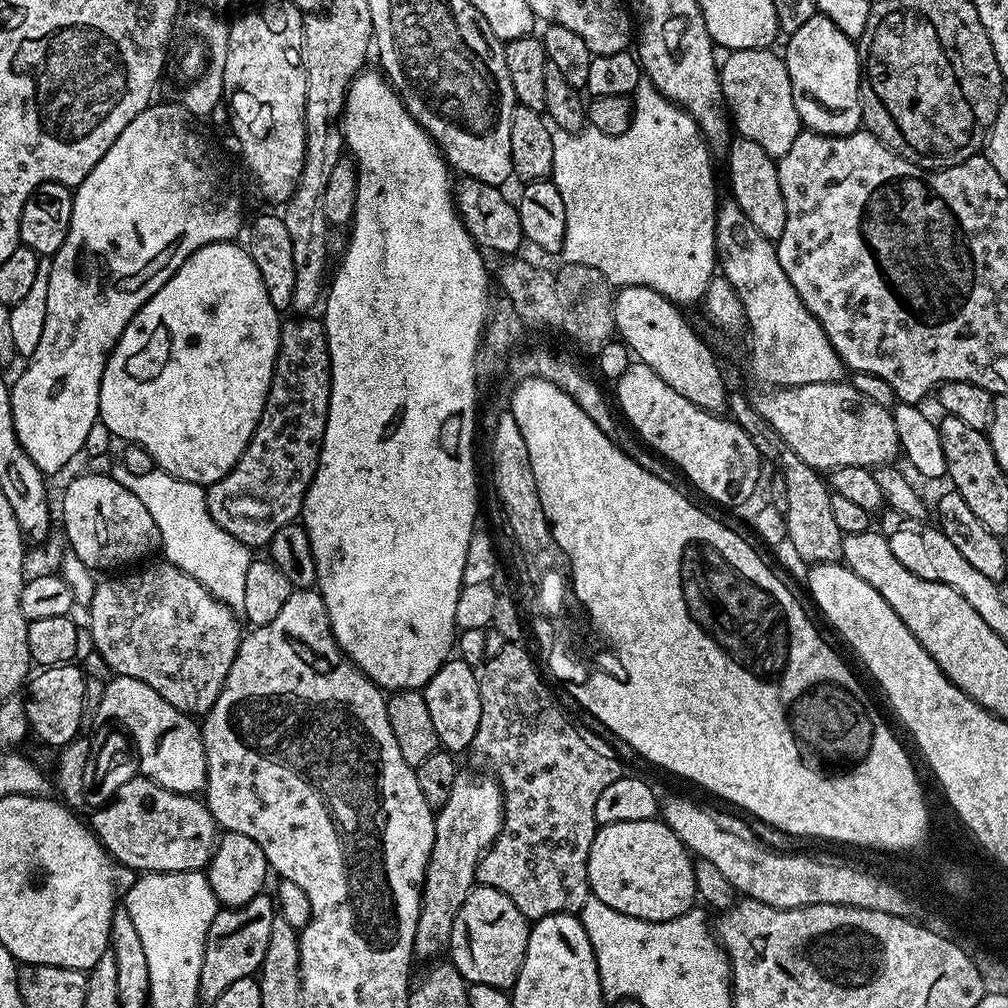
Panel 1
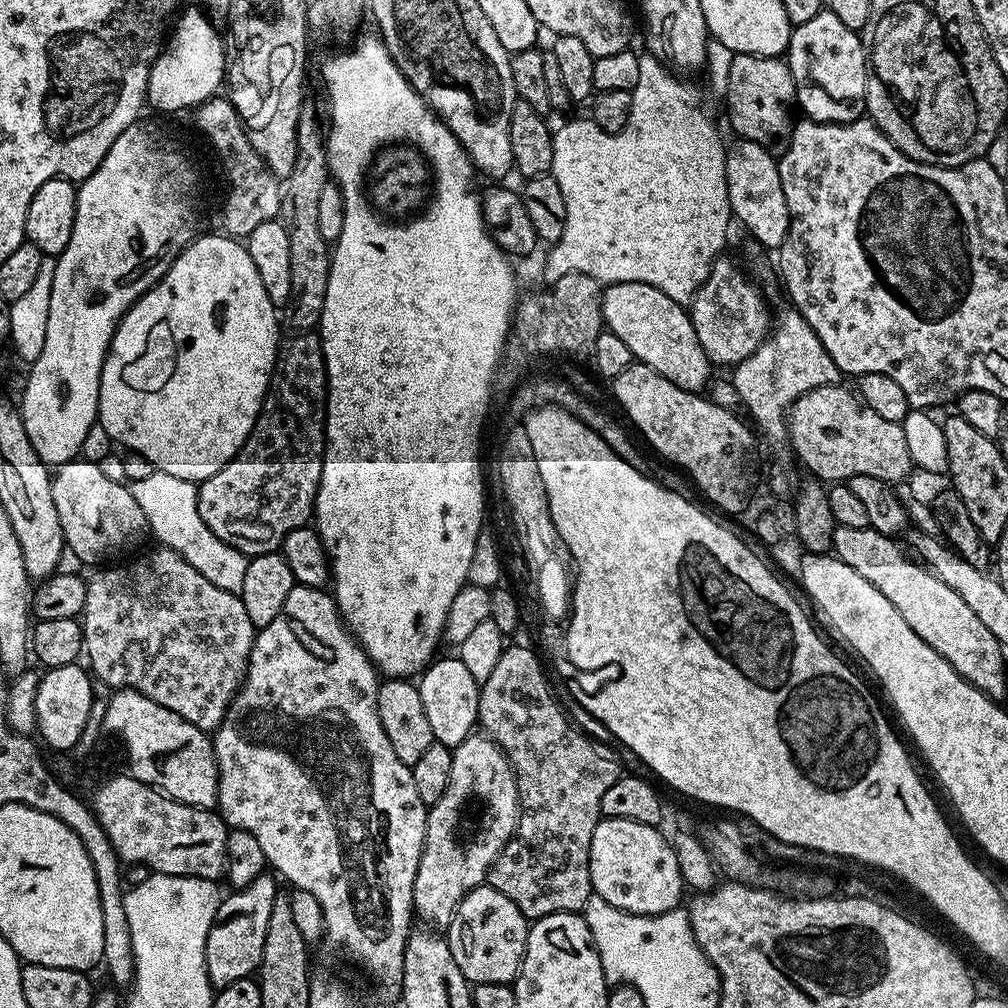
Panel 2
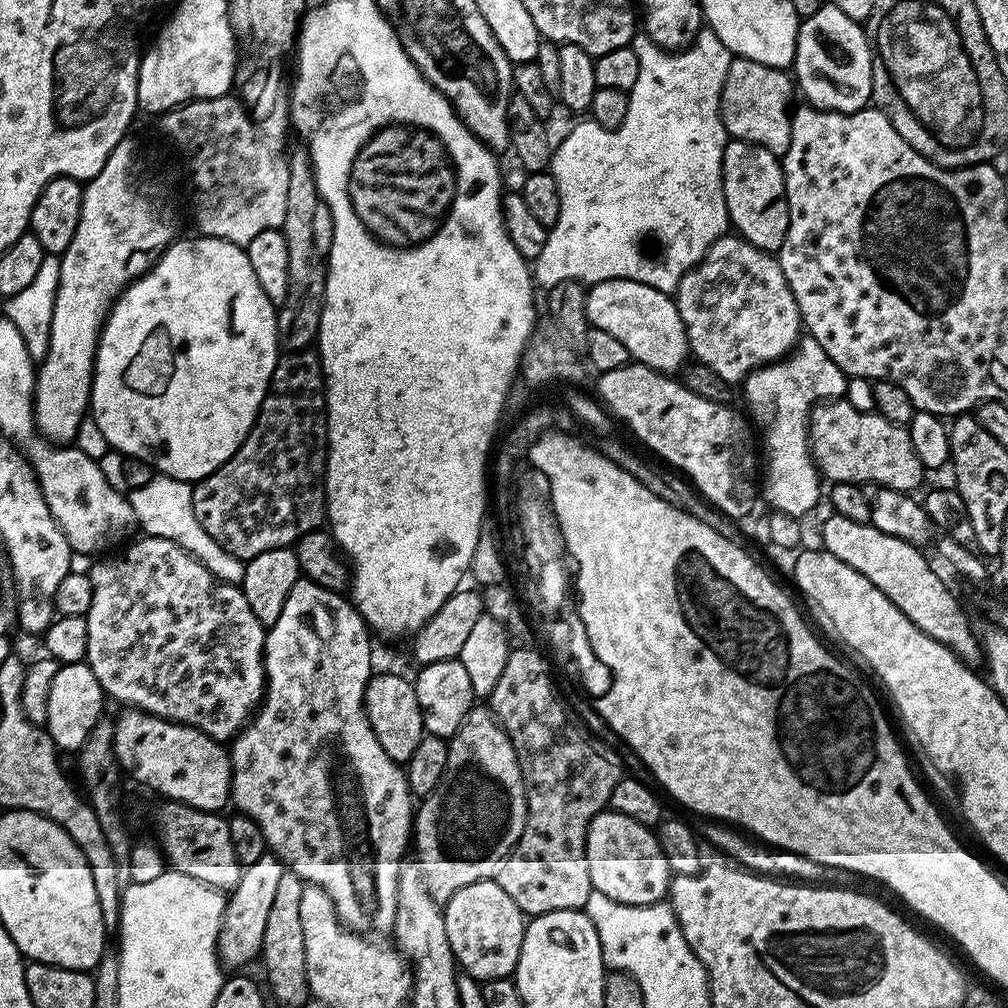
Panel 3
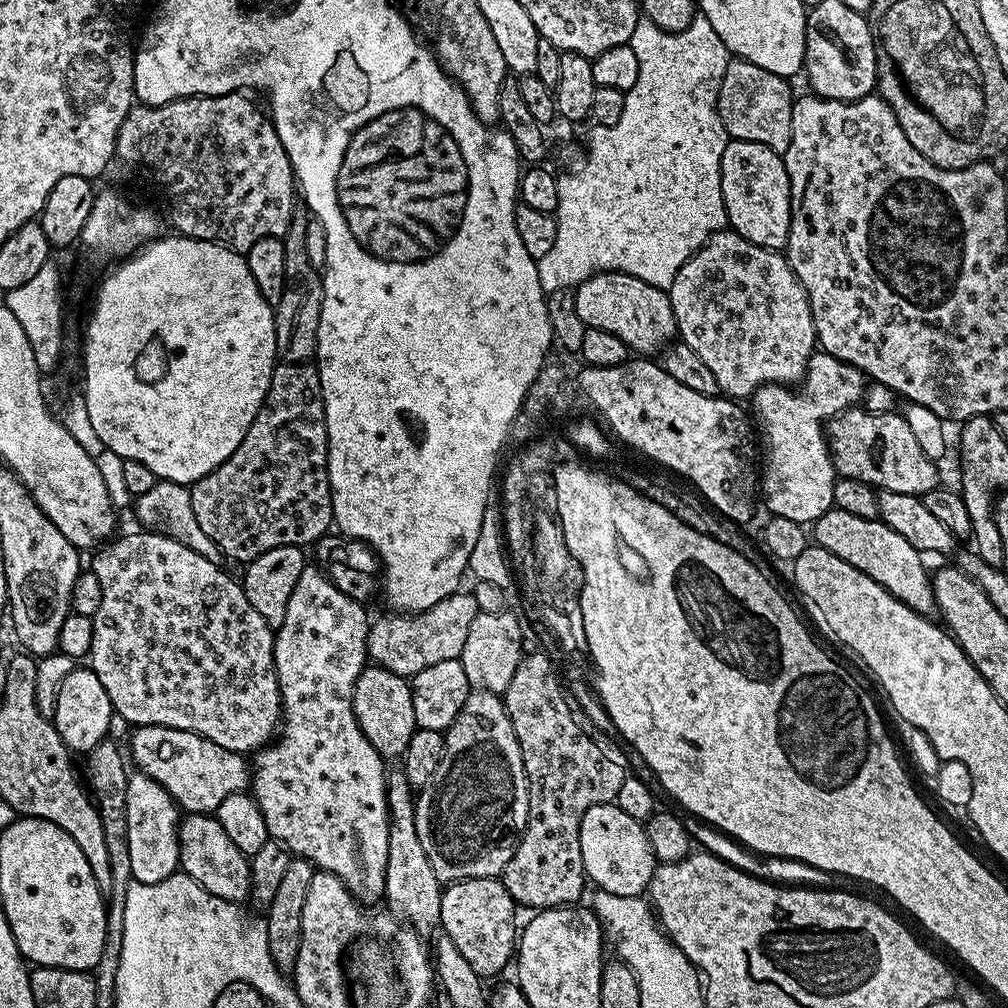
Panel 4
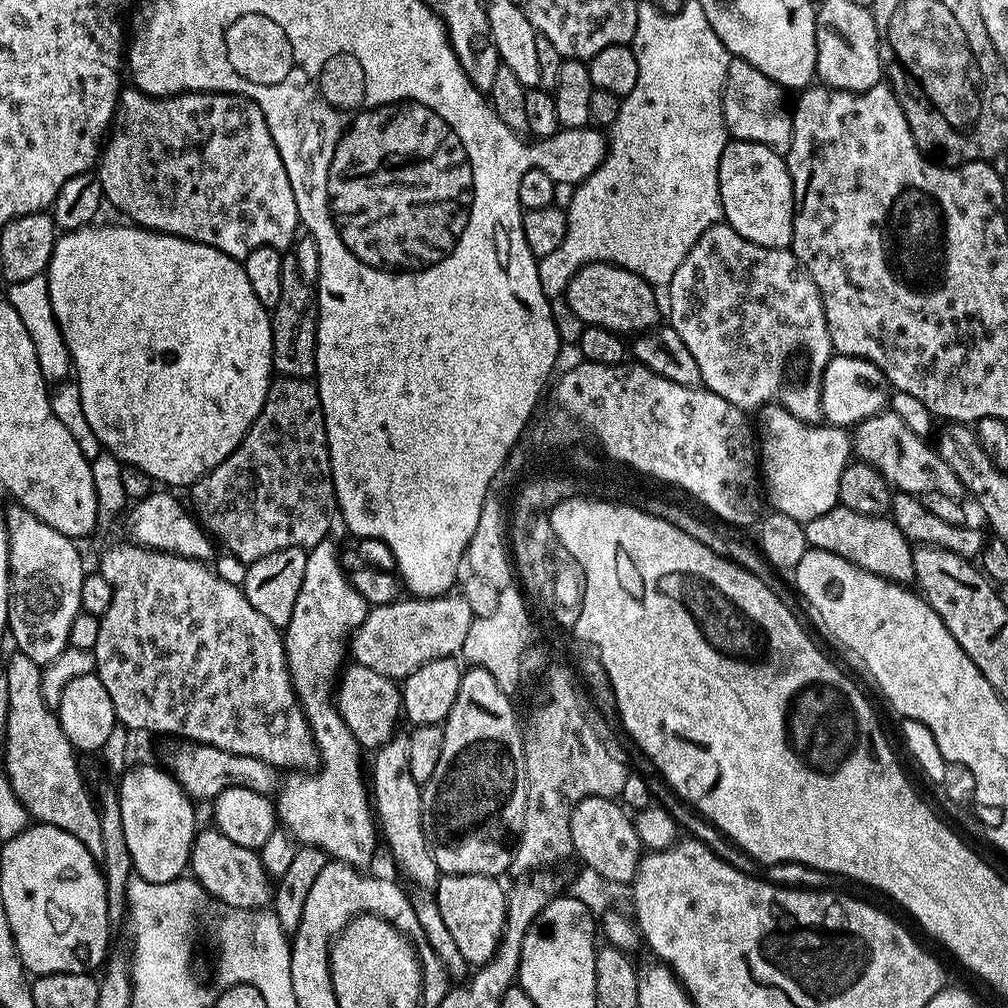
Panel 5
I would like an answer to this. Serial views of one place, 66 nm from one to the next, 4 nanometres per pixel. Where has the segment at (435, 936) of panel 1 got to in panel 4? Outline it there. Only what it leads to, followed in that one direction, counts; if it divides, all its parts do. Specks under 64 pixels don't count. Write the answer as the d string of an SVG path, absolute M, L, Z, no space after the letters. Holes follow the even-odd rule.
M469 691L462 710L458 710L458 718L454 718L444 733L442 762L438 762L434 778L430 778L427 786L419 789L416 796L418 842L422 842L422 850L426 850L426 858L430 858L434 874L445 885L487 876L496 878L503 873L506 862L510 862L527 821L526 770L520 743L514 734L514 726L510 726L504 701L492 692Z

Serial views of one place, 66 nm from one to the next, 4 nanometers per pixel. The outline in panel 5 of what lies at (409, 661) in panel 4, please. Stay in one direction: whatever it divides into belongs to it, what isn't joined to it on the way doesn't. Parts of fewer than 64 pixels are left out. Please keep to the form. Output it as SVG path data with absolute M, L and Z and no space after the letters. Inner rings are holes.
M445 594L437 597L399 599L394 603L375 605L352 634L348 648L351 659L395 680L403 680L428 662L457 655L475 616L462 594Z

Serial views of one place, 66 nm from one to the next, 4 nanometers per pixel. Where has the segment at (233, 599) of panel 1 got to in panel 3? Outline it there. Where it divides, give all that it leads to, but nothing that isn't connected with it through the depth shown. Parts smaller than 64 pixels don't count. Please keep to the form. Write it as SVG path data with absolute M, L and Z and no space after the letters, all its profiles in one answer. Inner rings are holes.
M163 474L153 475L150 482L141 488L133 488L130 492L132 509L136 515L137 525L144 524L143 531L149 536L166 538L178 546L182 546L195 560L202 562L210 574L214 574L218 580L226 584L239 585L244 578L245 561L239 560L234 554L222 550L202 525L198 518L194 518L194 506L192 505L192 484L186 480L176 480L172 476Z

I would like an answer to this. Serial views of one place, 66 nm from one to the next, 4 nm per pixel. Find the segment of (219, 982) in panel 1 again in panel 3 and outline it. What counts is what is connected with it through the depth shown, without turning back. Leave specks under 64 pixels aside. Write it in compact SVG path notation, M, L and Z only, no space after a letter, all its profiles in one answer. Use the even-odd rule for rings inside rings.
M265 854L258 862L247 865L240 873L238 886L227 897L221 930L216 938L216 954L225 969L240 970L243 964L261 955L262 934L266 930L266 918L278 887L278 881L286 871L284 864L274 855Z

